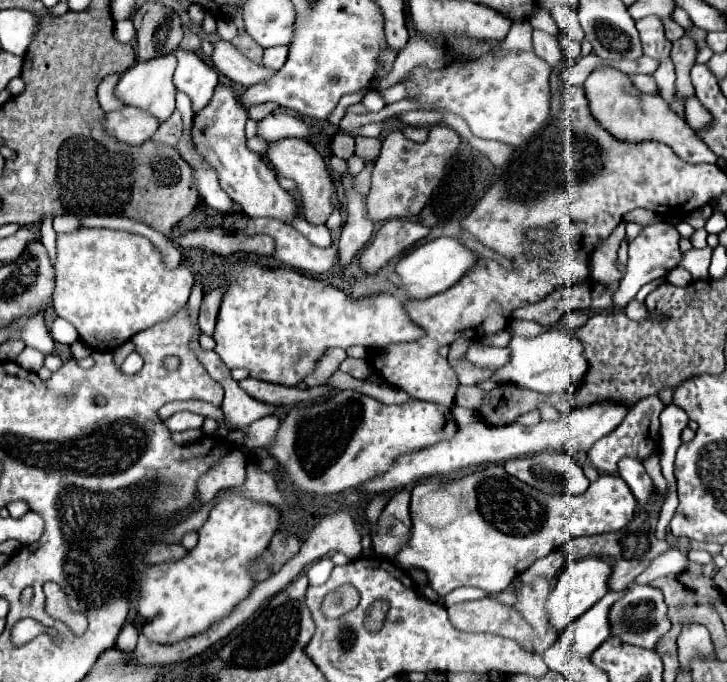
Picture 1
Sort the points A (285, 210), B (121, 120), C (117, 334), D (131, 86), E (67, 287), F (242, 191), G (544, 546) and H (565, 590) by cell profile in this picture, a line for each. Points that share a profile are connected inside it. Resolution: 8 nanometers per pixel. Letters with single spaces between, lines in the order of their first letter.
A F
B
C E
D
G
H

